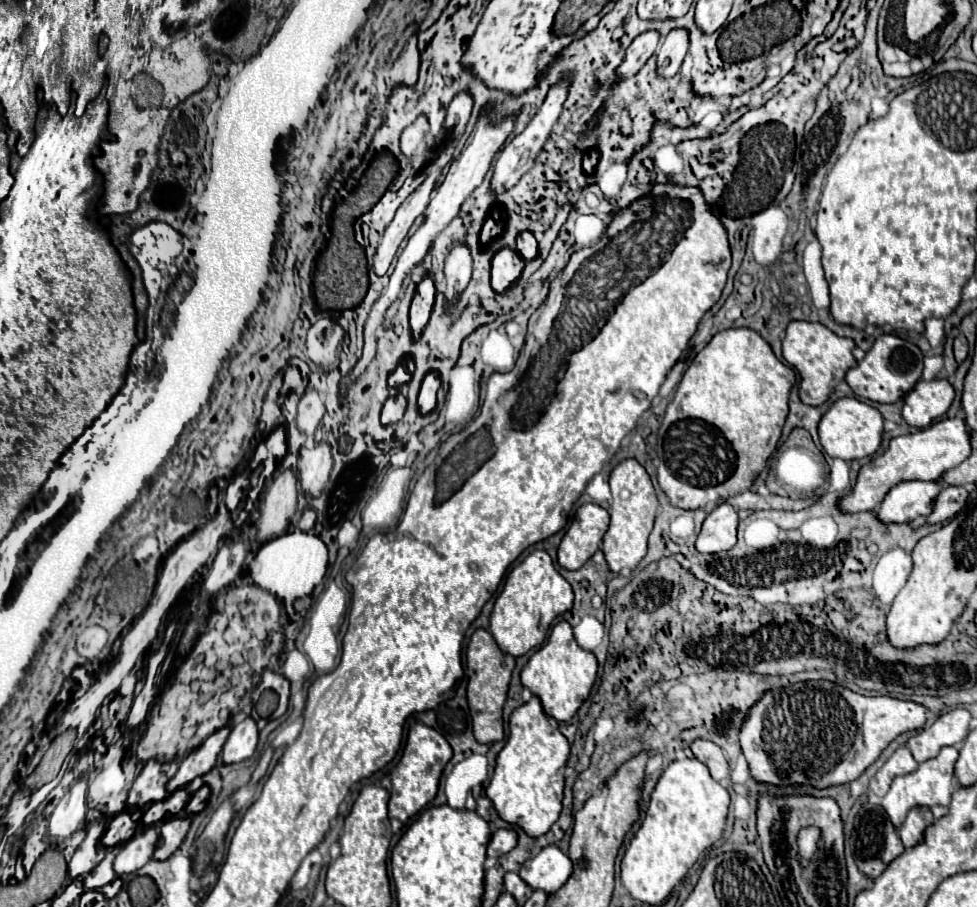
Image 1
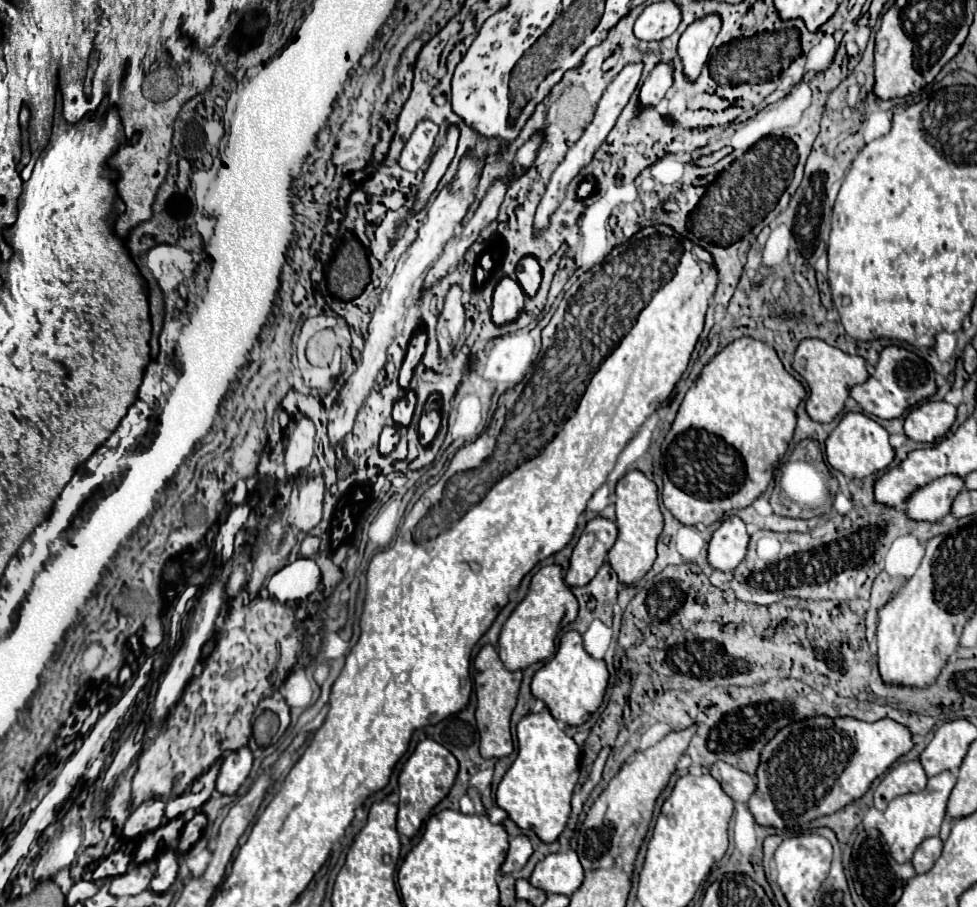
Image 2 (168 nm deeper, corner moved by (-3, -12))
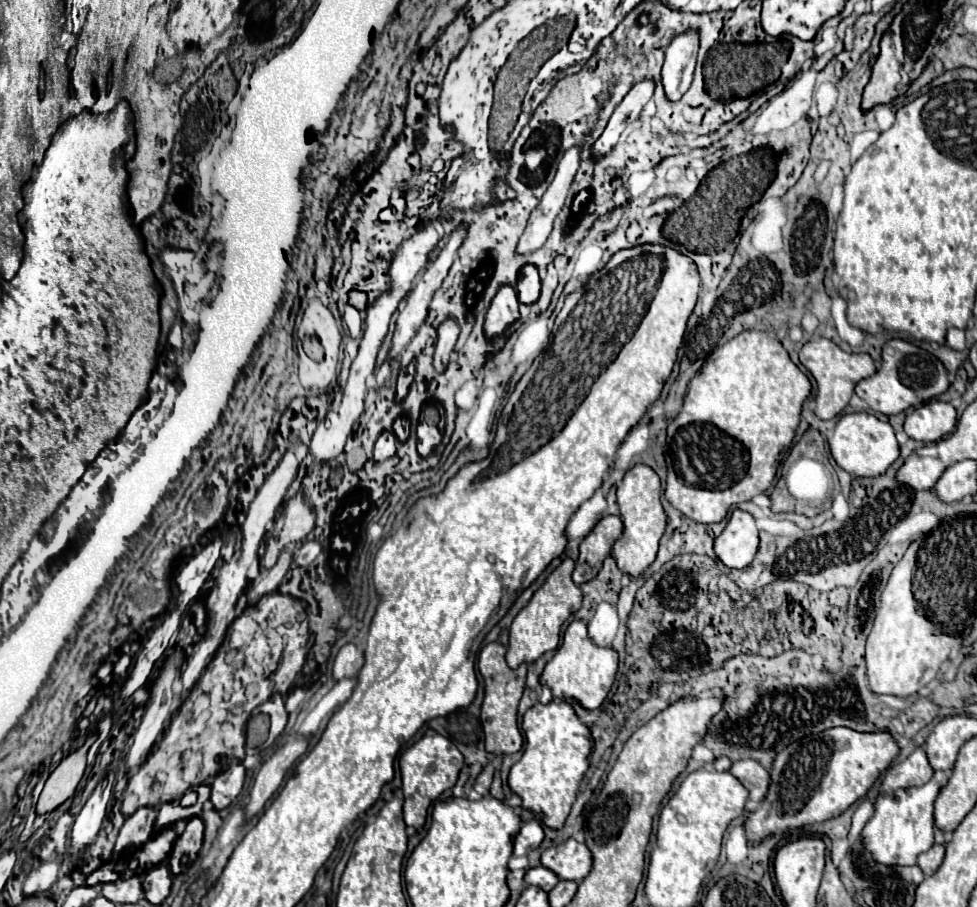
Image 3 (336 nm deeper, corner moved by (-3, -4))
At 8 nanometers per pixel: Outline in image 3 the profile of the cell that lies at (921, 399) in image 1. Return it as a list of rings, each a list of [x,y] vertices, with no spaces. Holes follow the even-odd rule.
[[[926,401],[908,411],[904,431],[916,441],[938,441],[956,427],[956,409],[946,401]]]

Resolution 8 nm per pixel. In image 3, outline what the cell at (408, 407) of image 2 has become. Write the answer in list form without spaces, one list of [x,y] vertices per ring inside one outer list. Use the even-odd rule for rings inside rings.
[[[406,415],[398,417],[392,425],[392,431],[400,441],[406,441],[408,439],[408,433],[410,433],[410,421]]]

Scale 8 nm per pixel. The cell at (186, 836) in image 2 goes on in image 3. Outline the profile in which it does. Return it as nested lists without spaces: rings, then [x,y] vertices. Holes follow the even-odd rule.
[[[192,817],[184,829],[184,833],[176,839],[172,853],[170,853],[170,871],[174,875],[184,873],[190,863],[196,859],[200,847],[202,847],[202,835],[204,835],[204,823],[200,817]]]

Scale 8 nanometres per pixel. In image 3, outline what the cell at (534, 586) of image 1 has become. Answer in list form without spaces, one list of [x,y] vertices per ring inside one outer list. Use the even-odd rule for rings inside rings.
[[[564,559],[542,583],[542,587],[532,595],[530,603],[514,617],[510,625],[510,643],[506,651],[506,661],[512,669],[516,669],[520,663],[532,663],[536,661],[542,653],[554,651],[560,641],[560,627],[564,621],[574,615],[580,605],[582,605],[582,591],[578,585],[572,581],[572,571],[574,571],[574,561]]]

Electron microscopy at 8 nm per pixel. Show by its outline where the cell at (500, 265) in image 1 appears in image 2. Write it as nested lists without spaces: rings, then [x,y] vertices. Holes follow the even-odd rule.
[[[504,277],[494,291],[494,301],[490,309],[494,325],[506,325],[516,321],[522,307],[524,307],[524,293],[520,285],[514,279]]]

